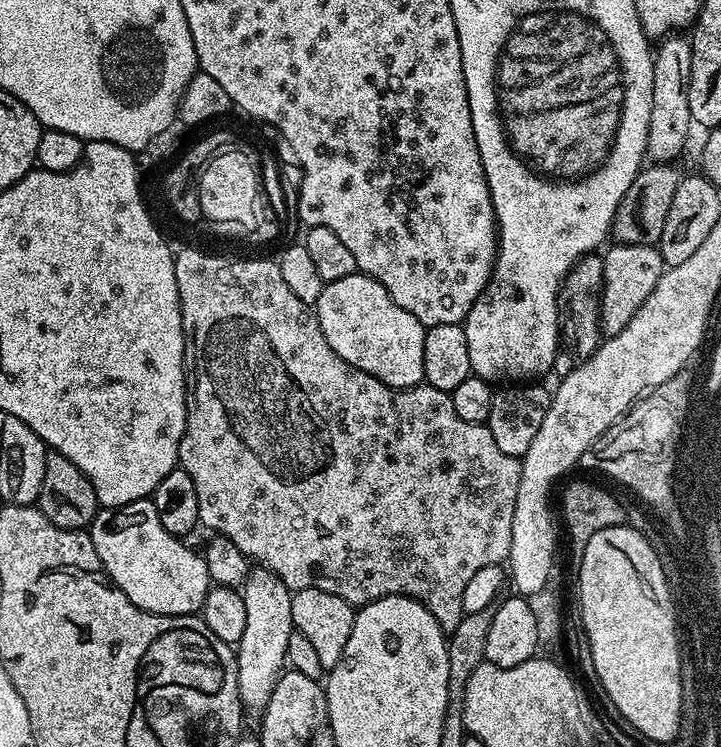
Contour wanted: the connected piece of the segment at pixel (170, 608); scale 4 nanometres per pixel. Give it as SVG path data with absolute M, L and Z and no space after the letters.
M152 498L139 500L138 502L130 502L126 506L122 506L118 509L100 508L96 513L96 517L92 519L90 535L94 542L94 550L98 550L98 558L102 562L107 579L111 581L115 587L120 588L122 590L122 594L126 594L126 598L130 598L130 602L134 602L134 606L138 606L142 610L153 612L159 616L191 616L199 613L201 609L203 609L204 600L207 598L207 594L210 589L210 581L204 557L199 551L195 552L190 545L184 544L188 542L185 542L179 536L175 536L169 532L169 530L166 530L165 526L162 526L162 522L160 522L158 518L158 510L155 509L155 502Z

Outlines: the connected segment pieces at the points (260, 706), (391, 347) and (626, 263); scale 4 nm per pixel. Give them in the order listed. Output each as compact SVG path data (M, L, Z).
M253 567L242 588L246 606L246 628L242 638L235 645L236 665L238 666L238 694L240 707L245 713L263 714L271 695L286 668L288 655L286 642L292 633L292 594L269 568Z
M363 274L329 280L314 311L330 342L330 350L350 366L378 378L391 388L415 388L424 379L422 348L426 326L414 318L374 278Z
M613 243L604 258L604 289L600 295L600 331L605 337L618 334L630 326L630 320L650 298L658 286L658 278L665 270L665 262L659 247L655 244L618 244Z

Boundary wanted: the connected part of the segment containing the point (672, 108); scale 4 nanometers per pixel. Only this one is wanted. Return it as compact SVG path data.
M669 34L659 44L654 52L654 102L650 102L647 159L652 162L672 162L683 150L688 140L688 128L692 124L688 97L692 42L687 35Z

